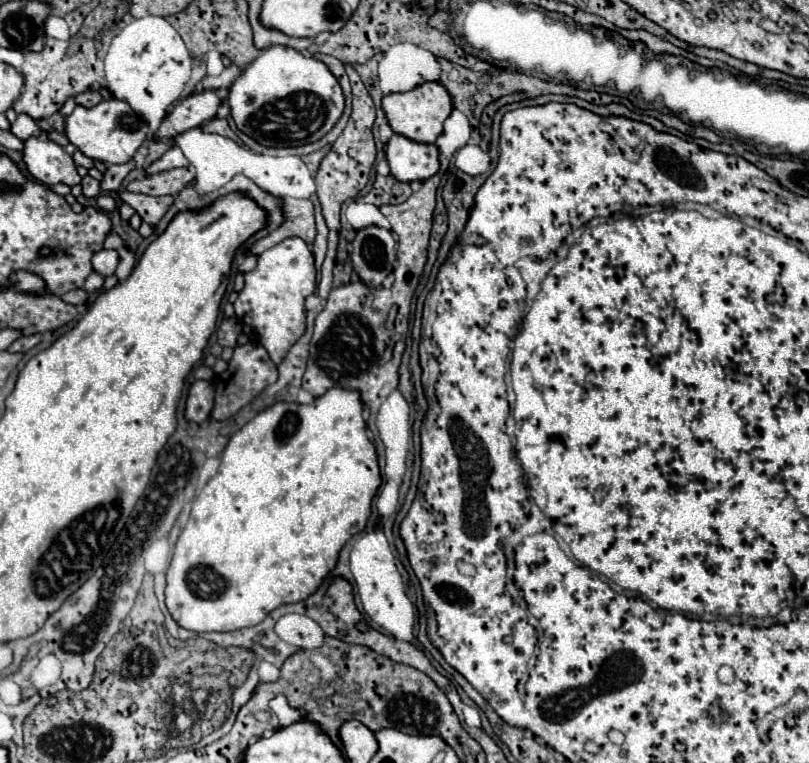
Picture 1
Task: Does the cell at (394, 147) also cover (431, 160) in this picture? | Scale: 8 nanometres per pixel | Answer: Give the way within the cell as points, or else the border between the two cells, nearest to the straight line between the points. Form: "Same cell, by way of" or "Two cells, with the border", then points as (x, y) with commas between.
Same cell, by way of (391, 153), (404, 166), (430, 171)

